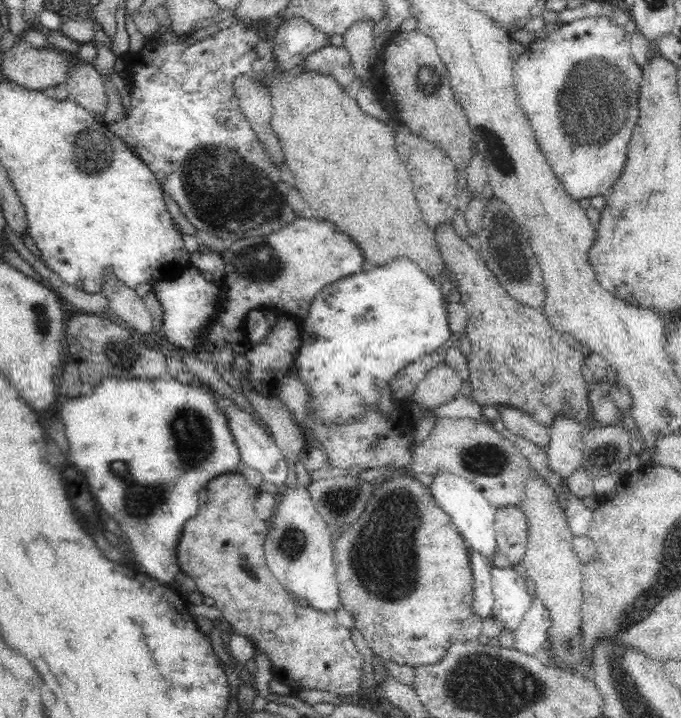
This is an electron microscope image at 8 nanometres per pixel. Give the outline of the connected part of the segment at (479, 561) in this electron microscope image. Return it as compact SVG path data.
M467 547L472 570L473 579L473 606L472 612L485 619L491 614L493 607L493 592L492 592L492 566L484 559L476 549Z

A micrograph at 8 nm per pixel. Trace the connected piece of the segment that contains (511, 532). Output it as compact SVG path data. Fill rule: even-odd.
M521 506L497 509L493 522L497 549L513 568L524 560L528 542L528 523Z

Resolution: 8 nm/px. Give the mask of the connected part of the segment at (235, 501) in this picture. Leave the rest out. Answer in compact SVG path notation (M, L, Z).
M224 473L204 486L204 503L197 513L184 524L178 544L176 558L179 570L190 576L203 596L214 598L220 610L220 620L225 621L236 632L245 636L264 653L272 665L273 678L292 688L320 690L342 696L352 696L364 691L364 657L350 639L350 629L340 626L335 611L324 612L310 606L304 608L270 573L265 563L263 542L268 532L268 523L257 514L255 502L259 493L241 473Z

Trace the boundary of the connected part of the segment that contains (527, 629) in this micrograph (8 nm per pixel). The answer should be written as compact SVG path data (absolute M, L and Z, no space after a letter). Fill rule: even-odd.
M533 598L530 610L513 630L514 637L509 646L520 654L542 657L549 626L550 619L547 610L542 606L540 599Z

